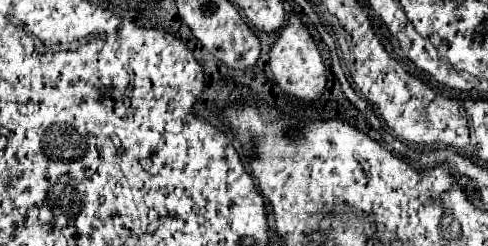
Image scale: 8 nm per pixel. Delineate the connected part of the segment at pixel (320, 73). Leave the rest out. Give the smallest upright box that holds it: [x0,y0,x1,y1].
[269,17,329,103]

